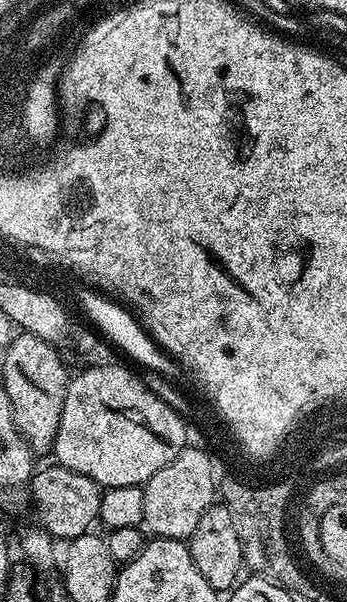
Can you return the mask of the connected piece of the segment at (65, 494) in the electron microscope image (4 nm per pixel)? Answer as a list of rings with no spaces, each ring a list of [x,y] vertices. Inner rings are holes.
[[[50,467],[43,468],[40,472],[38,469],[31,477],[29,500],[31,496],[35,503],[35,516],[39,519],[36,521],[59,542],[84,536],[96,527],[103,492],[99,485],[93,482],[93,478],[85,478],[85,474],[77,474],[68,468]]]

